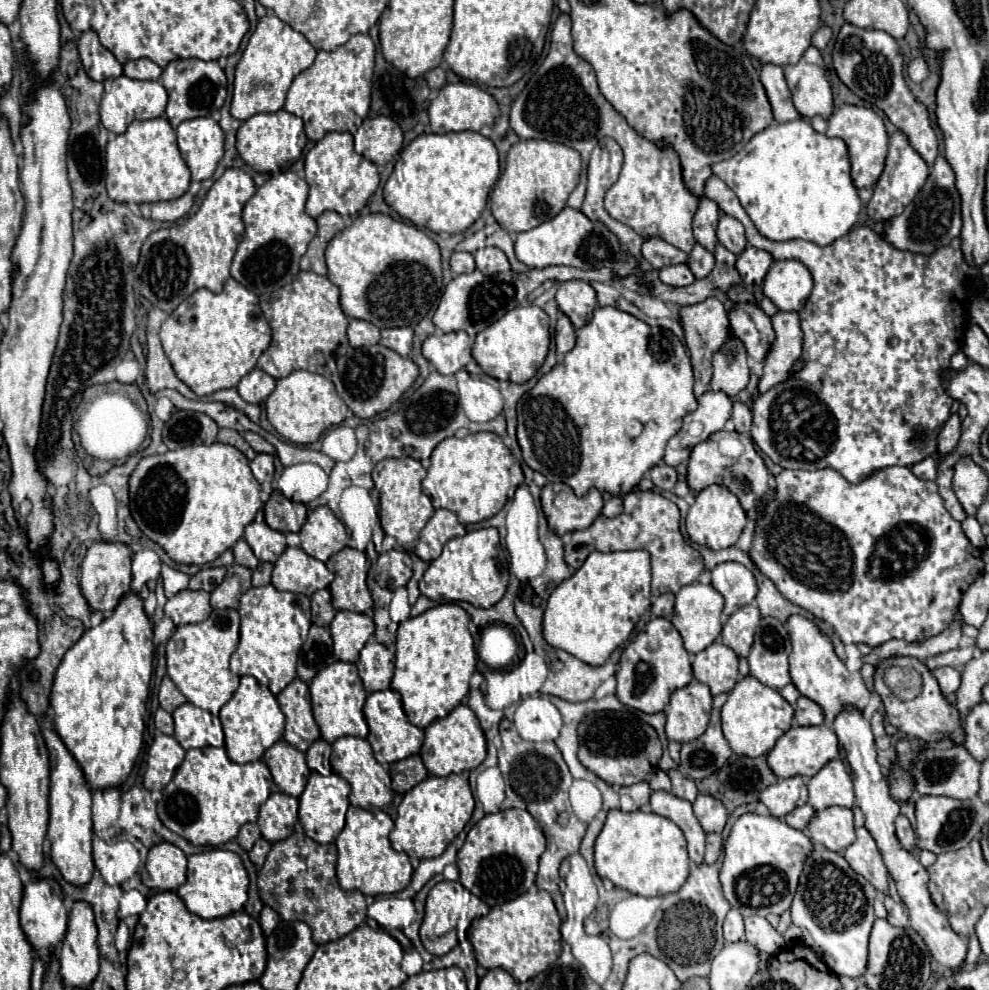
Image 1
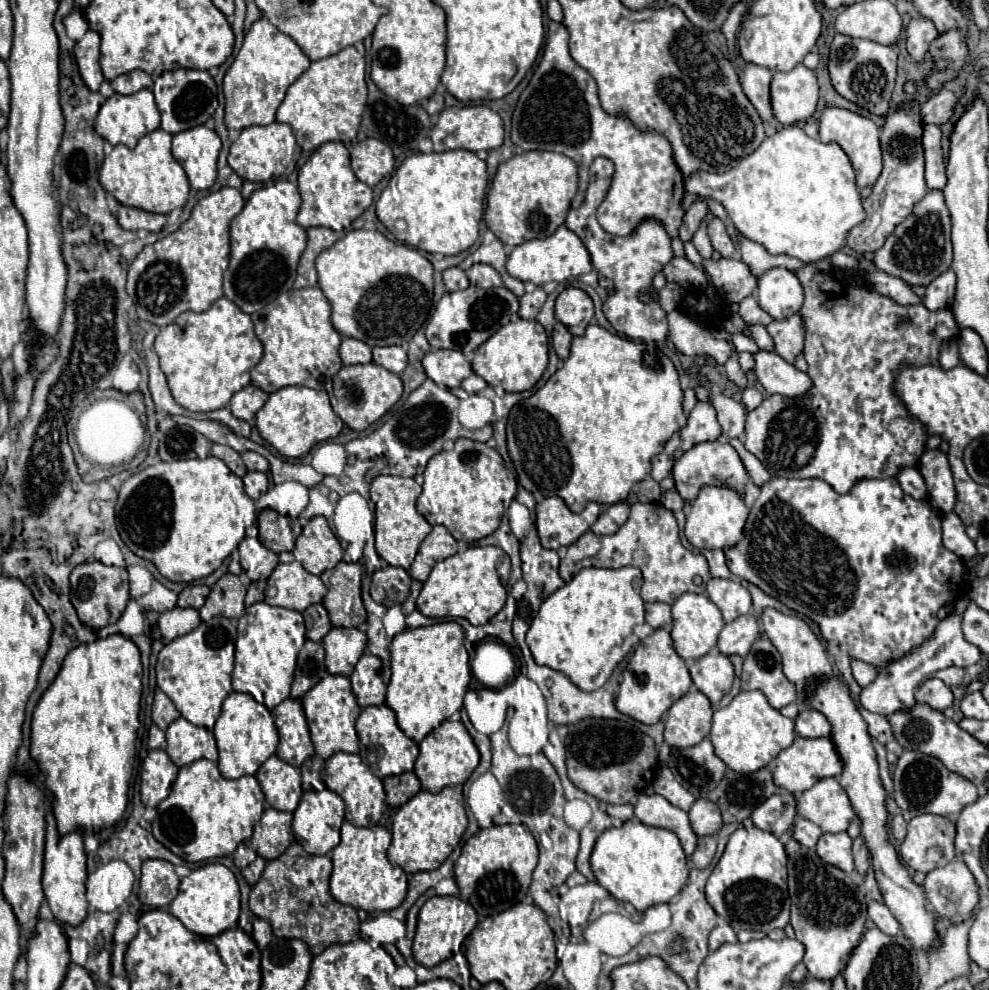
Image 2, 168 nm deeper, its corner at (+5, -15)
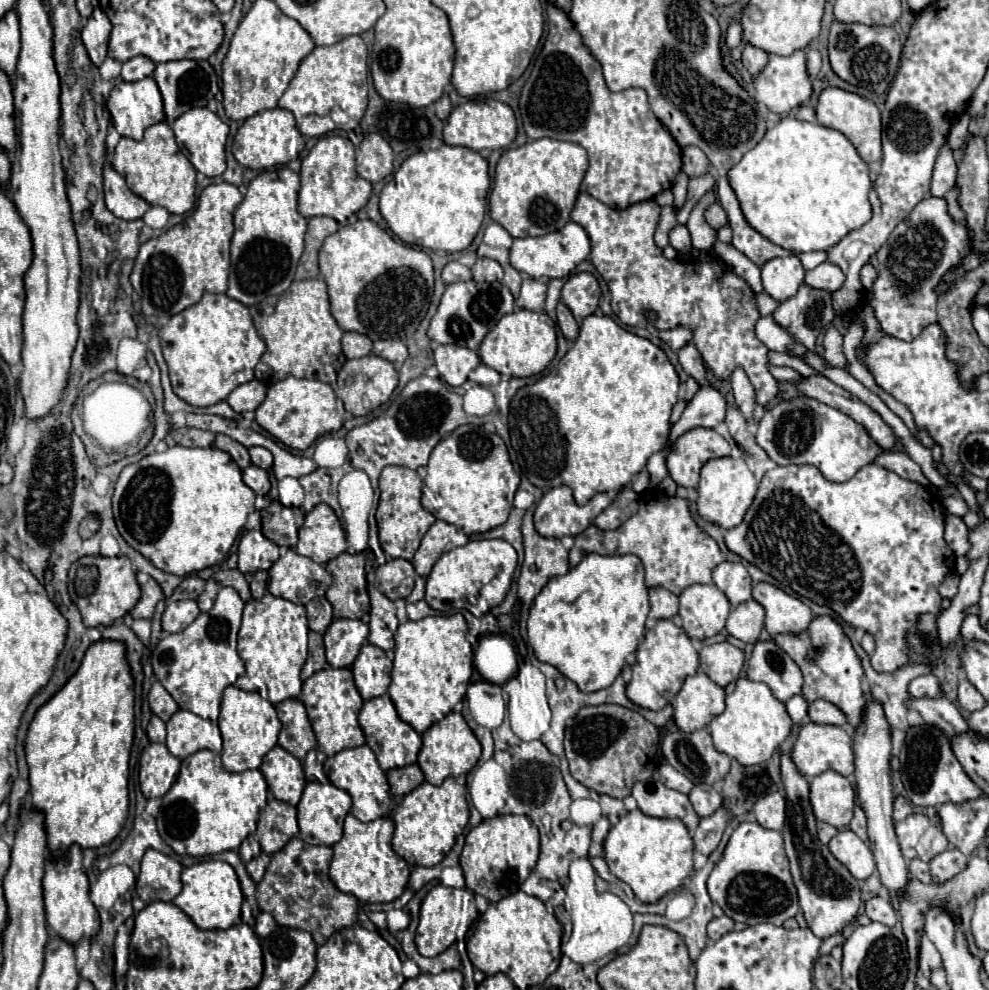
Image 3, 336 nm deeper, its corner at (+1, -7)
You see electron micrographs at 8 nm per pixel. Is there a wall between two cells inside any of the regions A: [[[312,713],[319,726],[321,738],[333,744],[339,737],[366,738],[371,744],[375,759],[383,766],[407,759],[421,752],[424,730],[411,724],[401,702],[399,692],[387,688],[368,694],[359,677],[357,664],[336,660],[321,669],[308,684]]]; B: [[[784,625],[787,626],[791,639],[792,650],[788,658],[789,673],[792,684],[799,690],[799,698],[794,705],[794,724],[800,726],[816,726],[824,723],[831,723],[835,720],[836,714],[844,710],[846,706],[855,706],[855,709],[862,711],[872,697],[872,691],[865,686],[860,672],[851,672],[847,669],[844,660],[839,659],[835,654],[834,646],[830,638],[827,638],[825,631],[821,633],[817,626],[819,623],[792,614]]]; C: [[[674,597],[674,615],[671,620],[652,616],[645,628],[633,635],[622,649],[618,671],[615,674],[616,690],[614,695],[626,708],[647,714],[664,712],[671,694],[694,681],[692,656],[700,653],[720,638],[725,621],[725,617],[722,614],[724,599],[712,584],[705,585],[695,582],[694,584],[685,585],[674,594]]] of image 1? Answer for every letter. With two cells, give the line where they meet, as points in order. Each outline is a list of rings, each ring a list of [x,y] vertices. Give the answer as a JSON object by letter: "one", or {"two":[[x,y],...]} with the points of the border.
{"A":{"two":[[367,693],[362,706],[362,712],[368,727],[366,737]]},"B":{"two":[[800,696],[810,698],[822,711],[826,722]]},"C":{"two":[[671,620],[670,622],[678,632],[682,644],[692,655]]}}

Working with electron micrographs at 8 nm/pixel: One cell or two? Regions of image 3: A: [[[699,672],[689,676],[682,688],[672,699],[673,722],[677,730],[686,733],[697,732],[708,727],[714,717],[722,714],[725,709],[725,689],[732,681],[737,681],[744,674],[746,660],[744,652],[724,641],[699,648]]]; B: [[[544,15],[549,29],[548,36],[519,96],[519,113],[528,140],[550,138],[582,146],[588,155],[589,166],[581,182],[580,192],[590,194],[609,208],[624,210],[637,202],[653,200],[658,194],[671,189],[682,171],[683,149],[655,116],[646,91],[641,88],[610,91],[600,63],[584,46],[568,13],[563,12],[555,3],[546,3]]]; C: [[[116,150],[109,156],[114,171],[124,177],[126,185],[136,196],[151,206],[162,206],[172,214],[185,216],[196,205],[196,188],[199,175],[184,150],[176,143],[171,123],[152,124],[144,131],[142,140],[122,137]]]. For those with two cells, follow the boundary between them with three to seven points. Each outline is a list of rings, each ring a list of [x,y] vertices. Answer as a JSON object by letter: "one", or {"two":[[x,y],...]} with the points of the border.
{"A":{"two":[[699,671],[703,671],[724,689]]},"B":"one","C":"one"}

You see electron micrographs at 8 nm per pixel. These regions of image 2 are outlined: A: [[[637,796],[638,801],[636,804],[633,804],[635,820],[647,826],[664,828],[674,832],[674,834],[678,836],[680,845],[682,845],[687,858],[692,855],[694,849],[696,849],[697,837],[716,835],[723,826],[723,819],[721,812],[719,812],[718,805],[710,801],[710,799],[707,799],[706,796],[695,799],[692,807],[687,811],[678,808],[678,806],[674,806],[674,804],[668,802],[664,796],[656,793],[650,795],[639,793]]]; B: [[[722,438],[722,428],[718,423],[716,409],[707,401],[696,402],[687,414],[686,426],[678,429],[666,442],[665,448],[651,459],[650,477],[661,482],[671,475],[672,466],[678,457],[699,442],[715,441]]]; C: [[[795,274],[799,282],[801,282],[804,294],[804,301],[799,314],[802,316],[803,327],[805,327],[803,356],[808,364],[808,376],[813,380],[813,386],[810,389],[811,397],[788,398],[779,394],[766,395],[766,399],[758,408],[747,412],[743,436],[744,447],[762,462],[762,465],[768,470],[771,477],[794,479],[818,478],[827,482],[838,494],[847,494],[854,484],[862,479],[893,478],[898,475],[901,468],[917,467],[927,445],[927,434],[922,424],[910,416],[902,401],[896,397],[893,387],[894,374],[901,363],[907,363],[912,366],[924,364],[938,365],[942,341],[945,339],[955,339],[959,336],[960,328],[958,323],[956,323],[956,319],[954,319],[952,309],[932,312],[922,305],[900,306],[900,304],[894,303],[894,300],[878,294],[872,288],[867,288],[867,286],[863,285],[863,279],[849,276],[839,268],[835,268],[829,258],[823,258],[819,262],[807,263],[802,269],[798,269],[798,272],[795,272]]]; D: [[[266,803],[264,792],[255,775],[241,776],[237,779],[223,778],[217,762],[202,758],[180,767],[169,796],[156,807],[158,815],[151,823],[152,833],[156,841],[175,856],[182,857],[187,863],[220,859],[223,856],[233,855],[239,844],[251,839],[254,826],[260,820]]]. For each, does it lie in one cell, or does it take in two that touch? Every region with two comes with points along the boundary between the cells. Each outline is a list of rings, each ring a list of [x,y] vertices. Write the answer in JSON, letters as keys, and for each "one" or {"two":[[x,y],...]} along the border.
{"A":{"two":[[687,811],[689,824],[697,836]]},"B":"one","C":"one","D":"one"}

